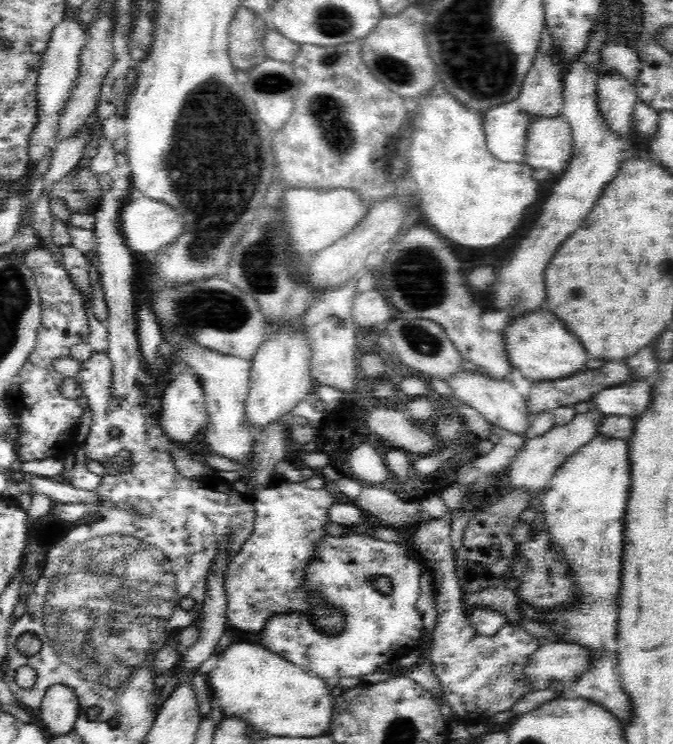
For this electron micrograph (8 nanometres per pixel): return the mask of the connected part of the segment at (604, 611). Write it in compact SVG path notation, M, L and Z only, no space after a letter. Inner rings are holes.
M598 434L588 444L580 446L578 452L574 452L562 466L556 470L556 474L550 478L544 498L542 498L542 516L544 526L552 540L552 552L560 556L564 562L570 564L572 580L576 582L576 606L574 608L554 608L554 610L538 610L534 614L534 620L544 624L548 630L554 630L562 644L576 644L582 648L588 648L594 656L592 668L586 670L584 676L580 676L576 682L568 684L570 688L564 690L562 698L586 698L594 700L594 704L604 706L612 714L616 714L622 722L630 718L630 702L628 694L624 694L616 664L618 664L618 648L616 648L616 620L618 620L618 588L620 588L620 574L622 574L622 556L624 556L624 522L626 522L626 510L628 510L628 496L632 486L632 466L630 466L630 444L622 438L608 438L604 434Z

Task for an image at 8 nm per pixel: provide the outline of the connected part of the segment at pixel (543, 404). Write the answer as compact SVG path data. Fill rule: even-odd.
M614 362L604 364L598 370L582 370L578 374L572 374L568 378L560 378L560 380L548 380L548 382L534 382L532 390L528 394L528 412L530 416L538 416L538 412L546 412L546 410L556 410L562 406L576 406L578 402L590 400L594 394L598 394L600 390L608 388L608 386L618 386L618 384L626 384L630 380L634 380L634 376L630 378L630 368L628 366L620 366Z

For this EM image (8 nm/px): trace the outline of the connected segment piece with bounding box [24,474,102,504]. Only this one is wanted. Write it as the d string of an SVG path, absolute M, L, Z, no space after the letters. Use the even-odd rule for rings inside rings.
M24 474L24 482L30 484L32 494L46 494L56 504L100 504L102 502L102 496L98 496L96 492L76 490L70 482L62 482L60 478L46 478L46 476L38 476L38 474Z

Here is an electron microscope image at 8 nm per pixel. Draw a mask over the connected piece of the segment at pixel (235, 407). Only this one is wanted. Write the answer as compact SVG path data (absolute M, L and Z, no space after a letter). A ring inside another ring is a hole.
M190 340L178 344L178 354L180 362L194 370L194 374L200 378L204 390L204 400L208 406L208 422L204 428L204 436L208 448L228 460L244 464L256 444L252 438L254 428L246 422L246 400L250 394L250 362L246 358L204 350Z

